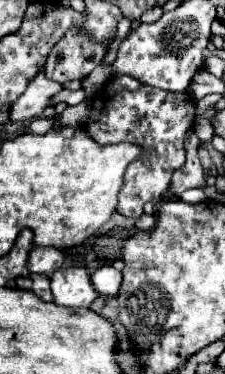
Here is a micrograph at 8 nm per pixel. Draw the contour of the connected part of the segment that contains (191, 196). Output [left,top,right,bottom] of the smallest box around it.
[180,188,206,204]

